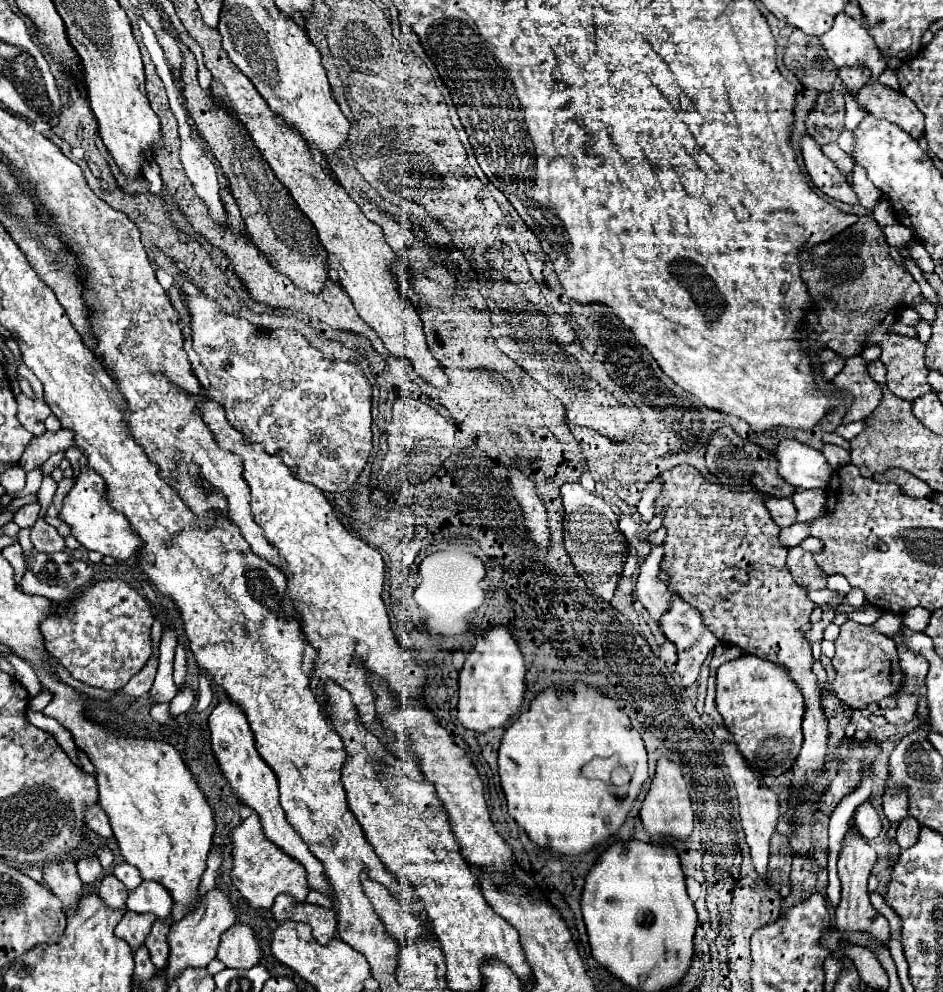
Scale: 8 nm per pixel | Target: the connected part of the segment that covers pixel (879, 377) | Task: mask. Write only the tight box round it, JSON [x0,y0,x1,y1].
[868,358,886,386]

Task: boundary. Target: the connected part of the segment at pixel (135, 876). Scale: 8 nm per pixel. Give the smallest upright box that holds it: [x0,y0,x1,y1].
[114,864,142,890]

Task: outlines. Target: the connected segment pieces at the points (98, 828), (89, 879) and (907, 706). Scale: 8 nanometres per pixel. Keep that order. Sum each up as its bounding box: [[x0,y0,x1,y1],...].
[[84,804,114,838],[76,858,102,886],[882,694,918,726]]

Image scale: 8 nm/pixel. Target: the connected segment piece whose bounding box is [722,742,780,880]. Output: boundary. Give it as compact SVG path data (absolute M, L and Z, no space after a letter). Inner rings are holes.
M728 742L722 746L722 754L726 758L726 766L730 770L730 776L734 780L734 786L736 786L736 792L738 792L738 804L740 804L740 822L742 822L742 828L744 828L744 834L746 834L746 842L750 846L750 854L752 854L752 862L754 862L754 868L756 872L760 874L762 880L766 880L766 874L768 874L768 858L770 858L770 836L776 828L776 822L778 822L778 796L760 784L760 778L758 774L746 764L746 760L740 756L738 748L734 742Z

